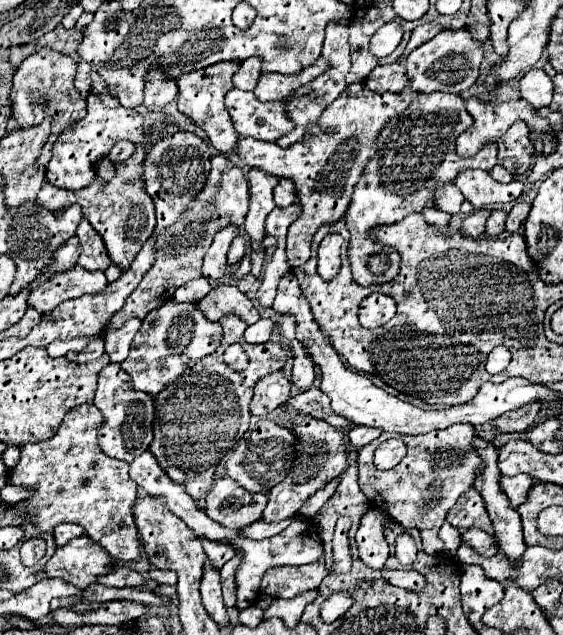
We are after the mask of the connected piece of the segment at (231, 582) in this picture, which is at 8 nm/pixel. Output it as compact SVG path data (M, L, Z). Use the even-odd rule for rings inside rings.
M235 556L233 560L229 560L223 568L221 568L221 586L223 586L223 600L225 600L225 606L235 606L235 570L239 566L241 558Z

